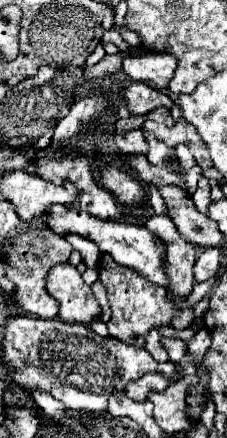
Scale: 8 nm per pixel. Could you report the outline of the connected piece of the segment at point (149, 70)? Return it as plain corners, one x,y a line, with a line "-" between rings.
130,46
128,54
124,54
122,58
122,70
130,78
138,82
146,82
158,90
168,88
168,80
172,78
174,68
176,68
174,56
168,56
162,52
160,54
148,52
140,46

